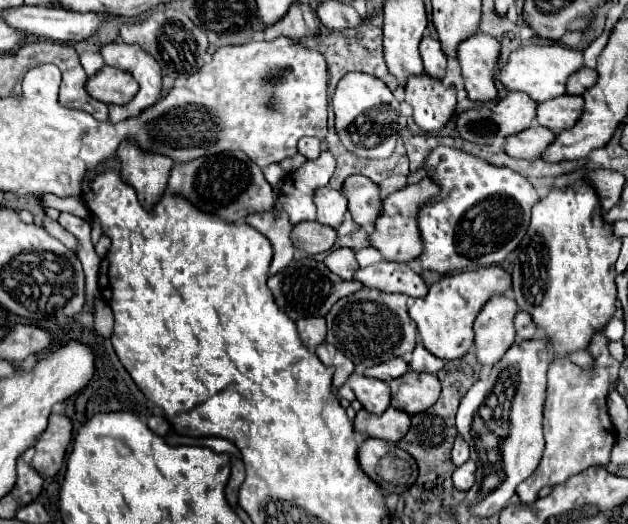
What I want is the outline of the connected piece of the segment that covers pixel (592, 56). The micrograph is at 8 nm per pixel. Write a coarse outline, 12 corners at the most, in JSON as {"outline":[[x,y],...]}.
{"outline":[[611,31],[604,32],[584,52],[584,66],[596,68]]}

